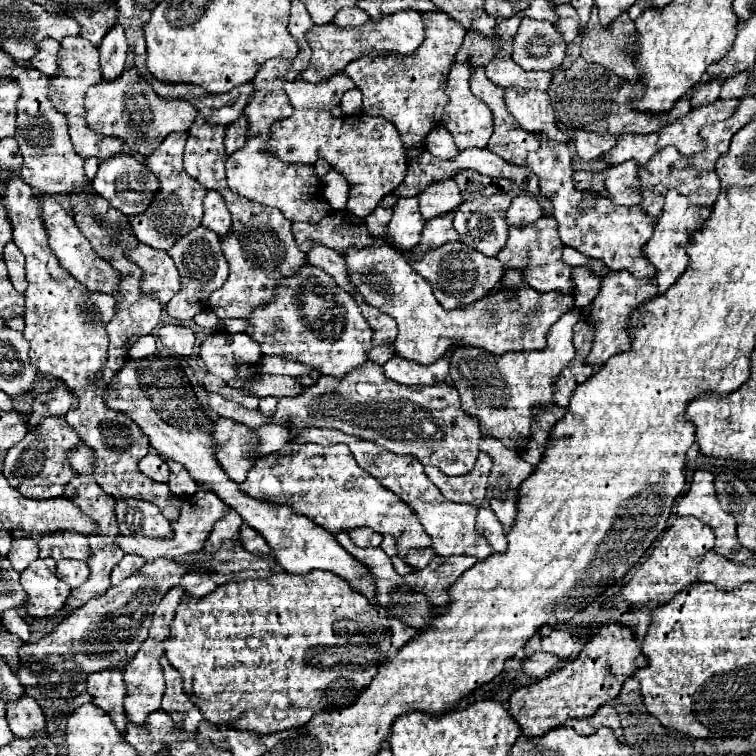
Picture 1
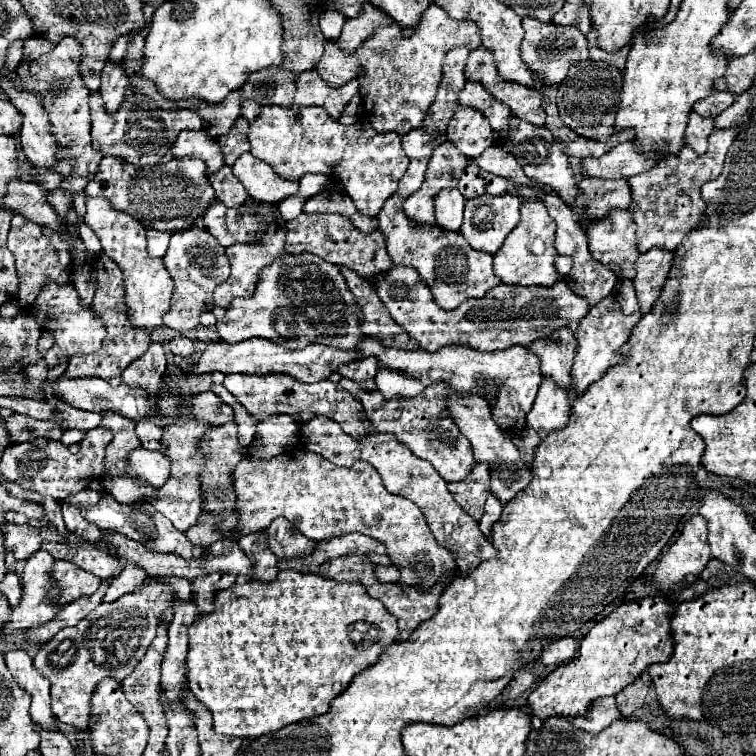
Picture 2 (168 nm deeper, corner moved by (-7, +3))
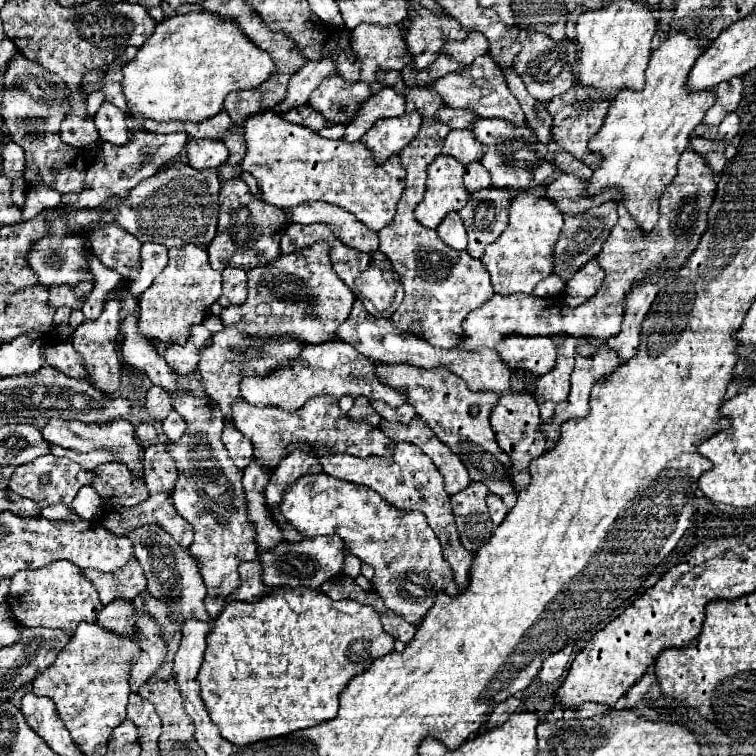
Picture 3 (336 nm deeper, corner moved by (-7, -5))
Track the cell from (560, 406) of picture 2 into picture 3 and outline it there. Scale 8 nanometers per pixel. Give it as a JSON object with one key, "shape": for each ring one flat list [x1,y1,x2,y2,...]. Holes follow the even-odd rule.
{"shape":[[568,337,566,341,562,341,558,345,558,361,556,367,542,375,538,379,538,387,536,387,536,403,540,407,540,417,542,421,550,421,554,417,554,409,558,403,562,403,568,393,570,393,570,375,574,371,574,355,576,351,580,351,584,355,592,355,594,349,588,347,586,339,574,339]]}

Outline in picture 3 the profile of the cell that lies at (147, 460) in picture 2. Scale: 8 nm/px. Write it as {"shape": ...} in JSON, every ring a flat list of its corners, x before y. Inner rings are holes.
{"shape":[[104,463,94,469,94,473,96,479,92,487,100,493,102,499,132,507,150,497,144,477,136,477,124,463]]}

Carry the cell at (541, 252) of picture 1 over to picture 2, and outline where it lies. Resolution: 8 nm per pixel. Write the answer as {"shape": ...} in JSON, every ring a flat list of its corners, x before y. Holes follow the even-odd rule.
{"shape":[[524,201,522,217,510,231,502,247,494,253,494,273,506,285,544,285,550,287,560,281,554,261,558,257,554,249,554,219,548,215,542,201]]}

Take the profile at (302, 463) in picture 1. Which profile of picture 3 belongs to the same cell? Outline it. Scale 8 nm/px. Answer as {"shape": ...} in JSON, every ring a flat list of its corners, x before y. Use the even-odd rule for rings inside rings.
{"shape":[[324,471,310,473,310,475,298,477,294,483,290,483,284,489,282,501,276,509,286,519,286,523,290,523,306,539,314,539,318,535,342,537,344,543,348,545,346,549,350,549,352,555,356,555,360,561,370,563,374,567,376,573,372,577,372,585,374,585,374,591,384,599,384,605,390,611,406,617,406,621,410,621,410,623,420,623,420,619,426,615,426,611,434,605,436,595,440,591,444,591,448,595,458,593,458,587,454,583,454,573,442,555,436,533,426,525,426,517,422,517,422,513,418,513,418,511,402,511,402,509,390,505,370,487,336,479]]}

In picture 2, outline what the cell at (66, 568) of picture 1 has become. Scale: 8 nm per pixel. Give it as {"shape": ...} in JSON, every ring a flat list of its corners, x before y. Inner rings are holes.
{"shape":[[54,561,50,569,50,577,54,579,54,587,50,589,48,597,60,607,64,607,66,603,78,597,94,595,102,583,100,577,94,577,92,573,78,569,70,561]]}

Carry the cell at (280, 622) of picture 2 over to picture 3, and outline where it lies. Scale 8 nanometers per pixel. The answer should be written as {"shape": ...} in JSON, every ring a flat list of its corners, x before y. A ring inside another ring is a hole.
{"shape":[[276,587,270,593,266,593,264,599,258,601,258,603,230,601,228,605,225,605,224,611,220,613,218,619,214,621,214,627,208,633,206,643,208,643,208,647,206,647,206,653,204,653,204,661,202,661,202,667,200,667,198,677,196,677,198,683,200,683,200,695,202,695,202,701,208,709,208,713,210,713,212,721,218,725,220,735,234,745,246,745,246,743,256,743,260,739,272,739,272,737,288,735,288,733,308,729,308,727,314,727,318,723,334,719,336,713,338,713,338,695,342,693,342,689,356,675,366,671,372,665,374,659,394,651,394,639,382,629,382,623,378,621,378,613,376,613,374,607,358,603,358,601,350,601,350,599,336,603,334,599,326,597,326,593,322,593,320,589,310,589,310,587,298,587,298,589]]}

